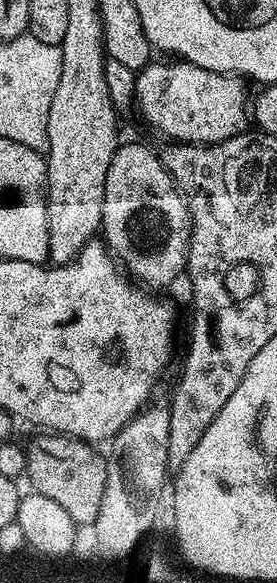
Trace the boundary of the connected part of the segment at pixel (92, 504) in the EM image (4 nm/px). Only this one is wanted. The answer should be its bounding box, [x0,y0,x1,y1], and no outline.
[23,434,107,526]

